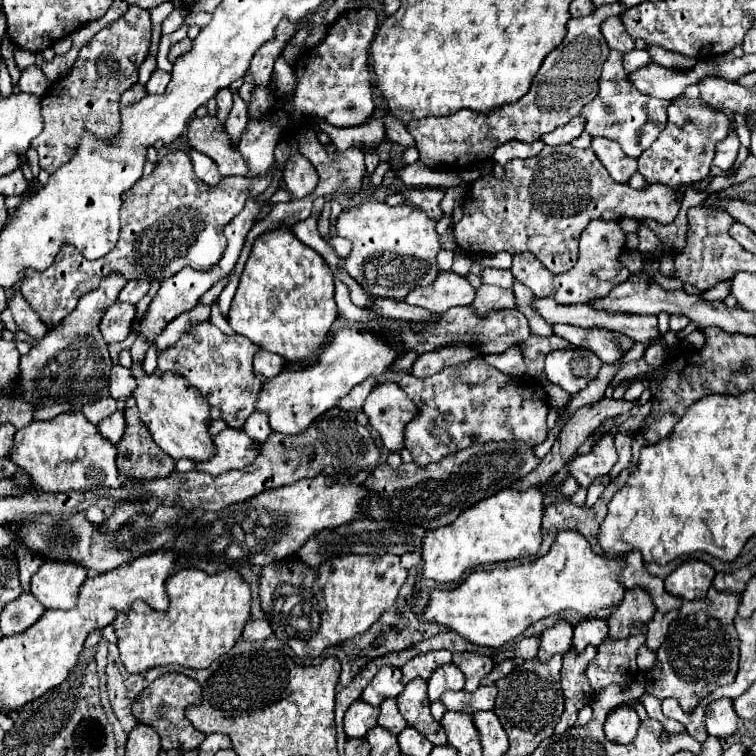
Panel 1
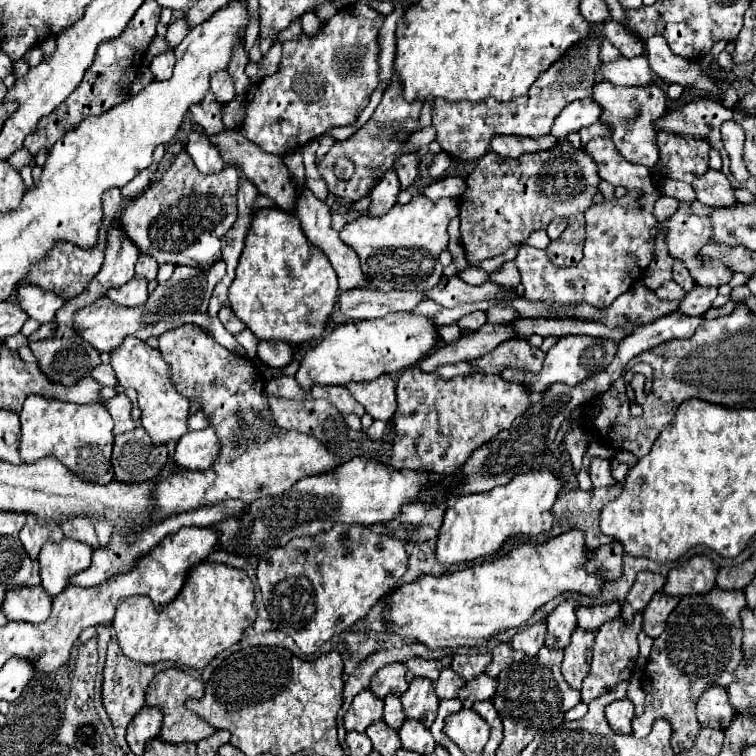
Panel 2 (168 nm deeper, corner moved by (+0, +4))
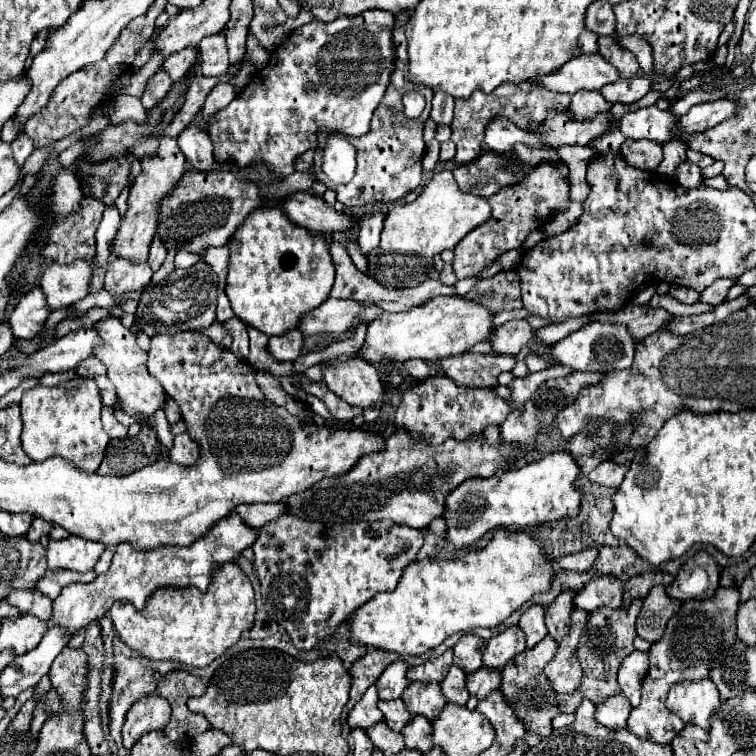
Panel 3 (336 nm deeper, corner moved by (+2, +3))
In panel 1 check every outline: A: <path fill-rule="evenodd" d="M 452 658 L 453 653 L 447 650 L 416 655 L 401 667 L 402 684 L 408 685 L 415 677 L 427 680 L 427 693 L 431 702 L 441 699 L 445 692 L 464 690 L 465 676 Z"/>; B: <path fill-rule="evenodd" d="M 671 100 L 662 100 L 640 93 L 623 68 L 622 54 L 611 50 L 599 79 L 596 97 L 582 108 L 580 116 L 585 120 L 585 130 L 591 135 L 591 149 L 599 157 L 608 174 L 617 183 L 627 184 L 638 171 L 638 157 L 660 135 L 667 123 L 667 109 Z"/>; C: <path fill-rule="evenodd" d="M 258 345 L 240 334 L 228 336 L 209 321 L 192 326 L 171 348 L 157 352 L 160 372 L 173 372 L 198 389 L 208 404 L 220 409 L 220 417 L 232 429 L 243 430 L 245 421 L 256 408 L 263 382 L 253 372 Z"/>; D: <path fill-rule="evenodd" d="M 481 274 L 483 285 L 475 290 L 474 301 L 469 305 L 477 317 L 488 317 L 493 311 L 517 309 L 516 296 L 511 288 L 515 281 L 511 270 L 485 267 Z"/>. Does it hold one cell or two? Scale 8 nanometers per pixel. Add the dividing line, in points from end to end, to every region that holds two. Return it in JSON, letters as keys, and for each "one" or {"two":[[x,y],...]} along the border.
{"A":{"two":[[452,662],[444,663],[436,668],[427,680]]},"B":{"two":[[593,138],[604,136],[614,140],[626,154],[637,159]]},"C":"one","D":{"two":[[483,284],[494,284],[510,288]]}}

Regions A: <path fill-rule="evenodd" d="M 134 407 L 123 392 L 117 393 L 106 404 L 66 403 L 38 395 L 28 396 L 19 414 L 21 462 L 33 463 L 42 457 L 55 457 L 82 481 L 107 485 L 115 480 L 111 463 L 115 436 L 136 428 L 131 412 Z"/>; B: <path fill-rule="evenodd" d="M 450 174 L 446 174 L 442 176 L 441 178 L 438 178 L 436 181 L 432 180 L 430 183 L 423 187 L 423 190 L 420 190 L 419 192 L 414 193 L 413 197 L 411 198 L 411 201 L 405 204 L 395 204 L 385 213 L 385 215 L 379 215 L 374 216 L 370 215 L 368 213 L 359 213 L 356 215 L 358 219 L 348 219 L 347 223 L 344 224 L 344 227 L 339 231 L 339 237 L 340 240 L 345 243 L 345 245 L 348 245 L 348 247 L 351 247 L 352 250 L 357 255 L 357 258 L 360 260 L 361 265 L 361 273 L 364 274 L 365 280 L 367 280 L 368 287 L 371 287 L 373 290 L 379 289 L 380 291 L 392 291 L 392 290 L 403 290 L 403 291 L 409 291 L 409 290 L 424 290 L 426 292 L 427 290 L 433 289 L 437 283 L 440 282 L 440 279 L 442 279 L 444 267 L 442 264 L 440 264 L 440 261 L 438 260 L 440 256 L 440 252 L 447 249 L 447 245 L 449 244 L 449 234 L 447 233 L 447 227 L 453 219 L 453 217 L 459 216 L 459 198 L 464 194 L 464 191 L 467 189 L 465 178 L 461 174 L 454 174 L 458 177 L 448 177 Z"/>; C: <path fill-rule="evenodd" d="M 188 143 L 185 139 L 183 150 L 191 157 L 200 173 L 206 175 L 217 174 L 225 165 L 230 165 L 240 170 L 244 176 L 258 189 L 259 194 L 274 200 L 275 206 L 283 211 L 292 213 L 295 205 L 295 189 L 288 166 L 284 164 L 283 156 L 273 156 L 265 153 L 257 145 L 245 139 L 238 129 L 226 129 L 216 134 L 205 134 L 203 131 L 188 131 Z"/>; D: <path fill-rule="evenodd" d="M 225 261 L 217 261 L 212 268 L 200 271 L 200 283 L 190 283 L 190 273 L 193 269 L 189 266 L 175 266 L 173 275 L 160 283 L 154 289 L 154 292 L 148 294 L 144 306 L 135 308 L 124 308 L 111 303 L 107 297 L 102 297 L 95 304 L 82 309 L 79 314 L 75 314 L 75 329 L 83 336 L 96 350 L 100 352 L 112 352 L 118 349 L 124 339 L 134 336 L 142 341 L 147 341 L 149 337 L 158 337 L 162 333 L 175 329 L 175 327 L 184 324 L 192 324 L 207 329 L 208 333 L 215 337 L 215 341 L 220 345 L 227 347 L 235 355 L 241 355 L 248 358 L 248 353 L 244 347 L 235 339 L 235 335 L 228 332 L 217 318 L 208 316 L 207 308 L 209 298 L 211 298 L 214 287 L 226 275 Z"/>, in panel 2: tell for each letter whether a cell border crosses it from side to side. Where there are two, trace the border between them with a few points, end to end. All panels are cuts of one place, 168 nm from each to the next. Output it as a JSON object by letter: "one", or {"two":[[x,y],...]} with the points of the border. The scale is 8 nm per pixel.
{"A":{"two":[[105,404],[104,408],[113,421],[112,431],[115,435]]},"B":{"two":[[419,192],[430,200],[442,199],[444,197],[458,198]]},"C":{"two":[[207,134],[207,139],[219,153],[225,164]]},"D":"one"}

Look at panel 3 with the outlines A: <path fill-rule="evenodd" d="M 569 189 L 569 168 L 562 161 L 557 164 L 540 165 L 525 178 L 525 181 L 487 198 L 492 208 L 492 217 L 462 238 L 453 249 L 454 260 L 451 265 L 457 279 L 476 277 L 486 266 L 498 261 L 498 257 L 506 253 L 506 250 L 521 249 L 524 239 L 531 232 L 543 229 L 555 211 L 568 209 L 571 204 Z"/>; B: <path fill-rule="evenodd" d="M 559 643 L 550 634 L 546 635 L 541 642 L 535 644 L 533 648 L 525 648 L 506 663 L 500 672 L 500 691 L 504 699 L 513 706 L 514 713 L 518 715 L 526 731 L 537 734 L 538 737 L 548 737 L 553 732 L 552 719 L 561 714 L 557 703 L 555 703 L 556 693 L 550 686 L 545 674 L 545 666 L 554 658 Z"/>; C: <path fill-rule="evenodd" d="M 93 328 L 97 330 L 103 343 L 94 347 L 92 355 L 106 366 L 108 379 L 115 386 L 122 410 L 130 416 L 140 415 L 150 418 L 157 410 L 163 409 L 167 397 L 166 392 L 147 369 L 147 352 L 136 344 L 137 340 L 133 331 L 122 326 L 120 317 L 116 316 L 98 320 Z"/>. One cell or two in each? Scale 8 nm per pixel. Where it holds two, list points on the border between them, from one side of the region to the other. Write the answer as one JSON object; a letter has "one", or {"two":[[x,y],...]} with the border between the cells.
{"A":"one","B":"one","C":"one"}

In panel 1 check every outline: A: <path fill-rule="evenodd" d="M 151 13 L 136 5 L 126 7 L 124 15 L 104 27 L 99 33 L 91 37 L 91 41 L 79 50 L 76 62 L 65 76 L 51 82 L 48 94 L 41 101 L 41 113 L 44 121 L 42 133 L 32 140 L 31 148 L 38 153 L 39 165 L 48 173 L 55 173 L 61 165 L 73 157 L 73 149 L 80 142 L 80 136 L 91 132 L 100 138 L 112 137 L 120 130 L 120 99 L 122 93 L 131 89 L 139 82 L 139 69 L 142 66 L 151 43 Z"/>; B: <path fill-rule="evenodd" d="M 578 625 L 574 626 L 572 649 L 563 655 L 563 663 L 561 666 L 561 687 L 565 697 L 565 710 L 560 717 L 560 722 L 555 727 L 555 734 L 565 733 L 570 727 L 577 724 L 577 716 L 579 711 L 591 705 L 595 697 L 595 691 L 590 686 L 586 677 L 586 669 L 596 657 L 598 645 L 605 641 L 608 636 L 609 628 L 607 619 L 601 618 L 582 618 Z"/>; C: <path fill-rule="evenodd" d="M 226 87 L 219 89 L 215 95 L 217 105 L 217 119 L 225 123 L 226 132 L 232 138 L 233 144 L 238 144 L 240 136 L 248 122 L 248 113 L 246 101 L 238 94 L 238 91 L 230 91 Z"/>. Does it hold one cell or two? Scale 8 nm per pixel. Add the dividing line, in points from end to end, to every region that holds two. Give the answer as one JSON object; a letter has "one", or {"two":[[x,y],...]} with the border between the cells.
{"A":"one","B":{"two":[[597,647],[589,644],[581,652],[573,648]]},"C":{"two":[[233,93],[232,106],[225,122]]}}

